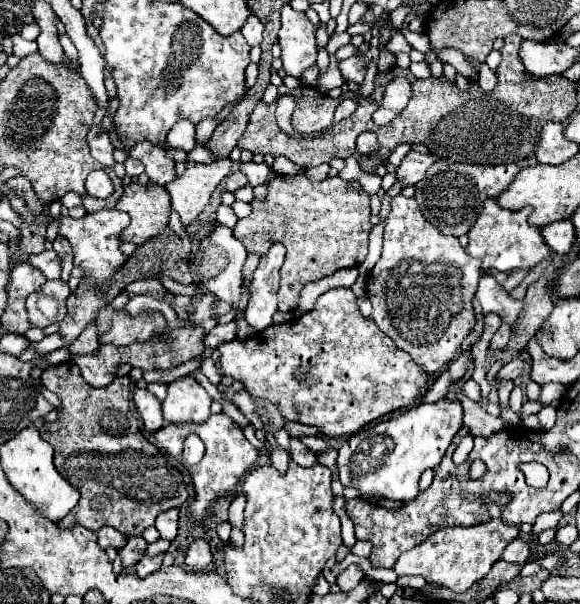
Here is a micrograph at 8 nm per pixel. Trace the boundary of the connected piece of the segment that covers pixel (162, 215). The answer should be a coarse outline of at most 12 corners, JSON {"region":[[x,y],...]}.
{"region":[[131,183],[117,209],[131,215],[123,241],[145,243],[169,225],[163,185]]}

